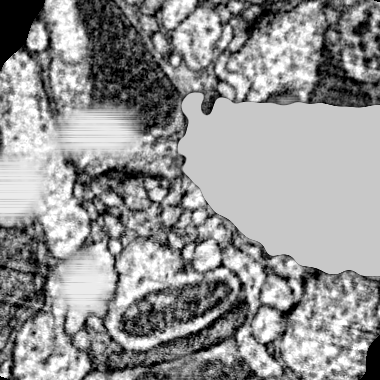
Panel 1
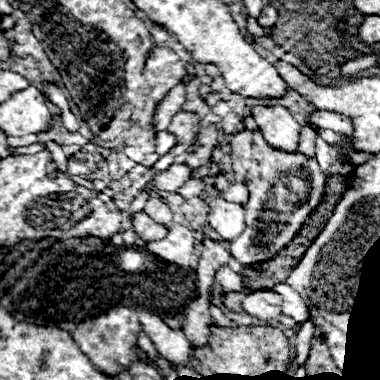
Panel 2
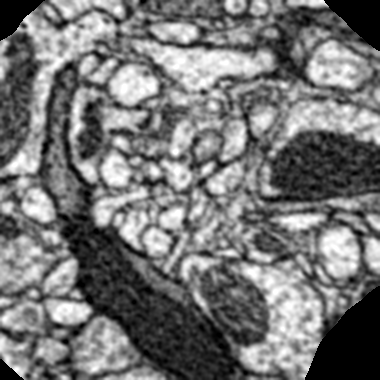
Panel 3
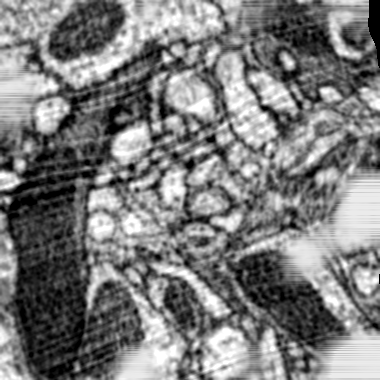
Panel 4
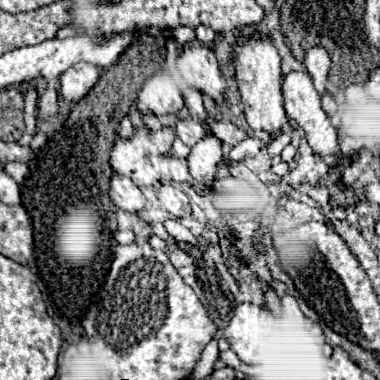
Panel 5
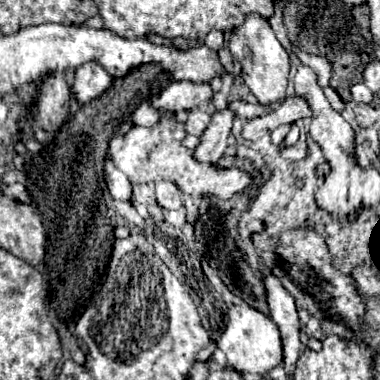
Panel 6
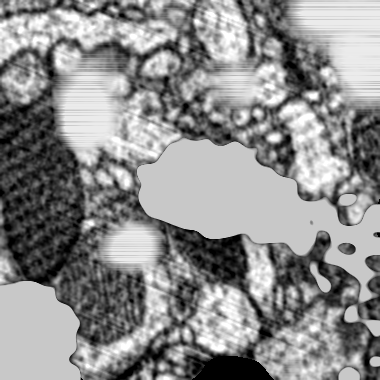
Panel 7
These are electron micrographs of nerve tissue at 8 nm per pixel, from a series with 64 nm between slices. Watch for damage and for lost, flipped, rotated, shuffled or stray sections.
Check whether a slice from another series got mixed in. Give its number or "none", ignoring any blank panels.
none

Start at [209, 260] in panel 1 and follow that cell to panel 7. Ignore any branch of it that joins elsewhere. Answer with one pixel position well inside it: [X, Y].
[166, 62]

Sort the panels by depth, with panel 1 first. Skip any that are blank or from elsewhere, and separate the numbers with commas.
1, 2, 3, 4, 5, 6, 7

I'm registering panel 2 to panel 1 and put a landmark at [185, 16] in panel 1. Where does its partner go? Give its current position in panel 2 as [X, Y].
[14, 97]

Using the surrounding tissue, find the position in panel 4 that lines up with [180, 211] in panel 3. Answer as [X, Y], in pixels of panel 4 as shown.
[139, 224]

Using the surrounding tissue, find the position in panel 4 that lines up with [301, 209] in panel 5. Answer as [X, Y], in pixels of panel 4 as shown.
[274, 220]

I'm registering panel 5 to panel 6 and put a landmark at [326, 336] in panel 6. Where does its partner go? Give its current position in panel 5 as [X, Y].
[333, 338]

